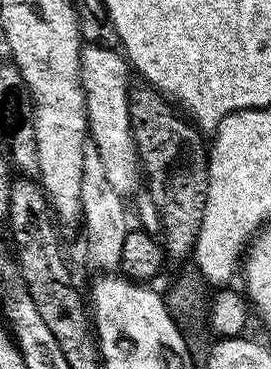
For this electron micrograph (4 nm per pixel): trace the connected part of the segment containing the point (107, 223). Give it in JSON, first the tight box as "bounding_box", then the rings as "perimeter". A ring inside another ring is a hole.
{"bounding_box":[81,147,129,271],"perimeter":[[[93,147],[84,148],[85,163],[81,167],[81,225],[87,228],[87,261],[99,271],[111,271],[122,266],[121,247],[125,247],[125,235],[129,228],[127,209],[123,206],[124,194],[113,191],[113,183],[105,176],[101,155]]]}

